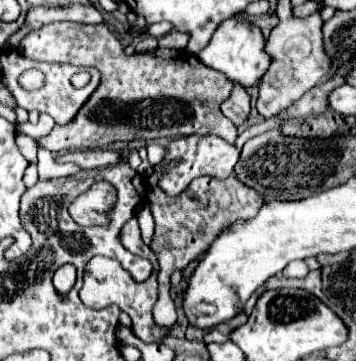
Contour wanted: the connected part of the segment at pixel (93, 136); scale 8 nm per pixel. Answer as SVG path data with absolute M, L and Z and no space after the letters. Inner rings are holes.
M50 23L20 43L20 53L34 61L69 63L75 66L94 65L102 73L98 91L80 109L80 115L68 127L54 127L48 137L38 139L38 147L54 153L64 149L98 149L116 141L132 139L170 139L184 135L218 135L228 143L236 143L236 127L222 115L220 103L230 97L234 83L220 71L200 63L188 51L156 49L150 53L126 55L122 43L104 25L84 23Z

